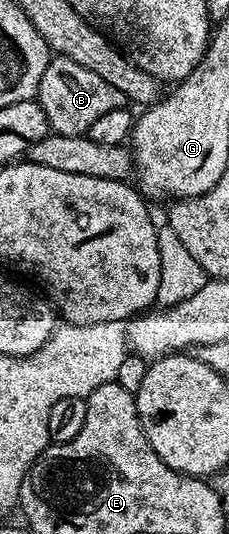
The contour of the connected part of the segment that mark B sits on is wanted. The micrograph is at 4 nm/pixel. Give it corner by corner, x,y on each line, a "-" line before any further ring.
61,56
51,57
50,63
44,68
36,101
51,131
64,136
85,135
99,116
112,112
112,108
126,106
128,102
120,88
112,88
112,84
108,84
108,80
100,80
96,72
88,72
88,68
80,68
80,64

